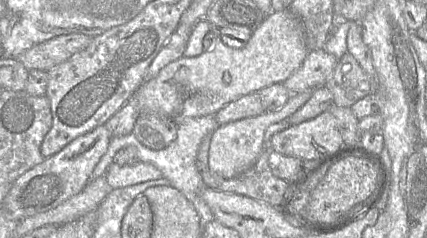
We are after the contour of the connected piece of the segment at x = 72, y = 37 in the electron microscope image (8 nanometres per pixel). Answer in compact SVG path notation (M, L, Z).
M71 33L46 40L17 56L28 69L49 71L85 49L93 37L82 33Z

